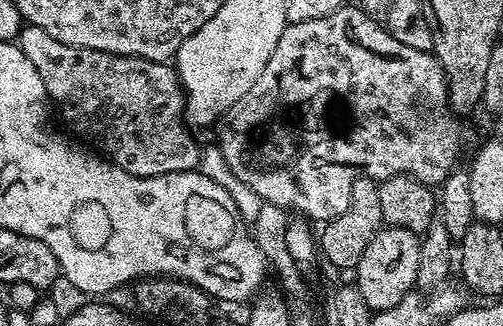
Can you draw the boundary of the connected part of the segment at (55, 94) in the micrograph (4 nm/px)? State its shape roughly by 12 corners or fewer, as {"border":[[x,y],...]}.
{"border":[[16,43],[73,135],[133,176],[197,169],[169,63]]}

